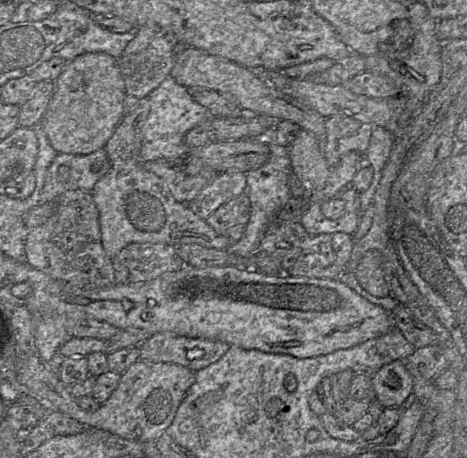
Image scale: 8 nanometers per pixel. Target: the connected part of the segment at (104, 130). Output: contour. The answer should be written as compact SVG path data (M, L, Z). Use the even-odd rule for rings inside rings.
M103 52L82 54L69 61L54 81L54 93L41 120L42 128L58 153L87 155L103 149L124 116L125 84L119 60Z

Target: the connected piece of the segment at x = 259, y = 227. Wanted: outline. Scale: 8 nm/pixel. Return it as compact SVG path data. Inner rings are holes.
M270 136L265 139L268 139L270 149L269 160L260 168L245 173L247 179L245 195L249 198L251 205L250 219L246 225L243 237L225 250L246 260L258 253L260 242L265 235L268 225L292 199L287 184L290 175L288 148L278 145L270 139Z

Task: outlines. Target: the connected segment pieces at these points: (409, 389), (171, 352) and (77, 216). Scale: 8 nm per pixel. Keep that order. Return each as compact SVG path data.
M405 360L383 366L371 377L372 395L383 408L410 407L416 400L413 394L413 376Z
M174 333L149 336L139 349L139 360L183 366L196 373L220 360L230 345L219 340L180 337Z
M68 190L60 194L55 203L55 211L47 221L29 231L25 262L54 279L82 290L105 289L114 285L113 262L101 243L99 212L91 191Z

